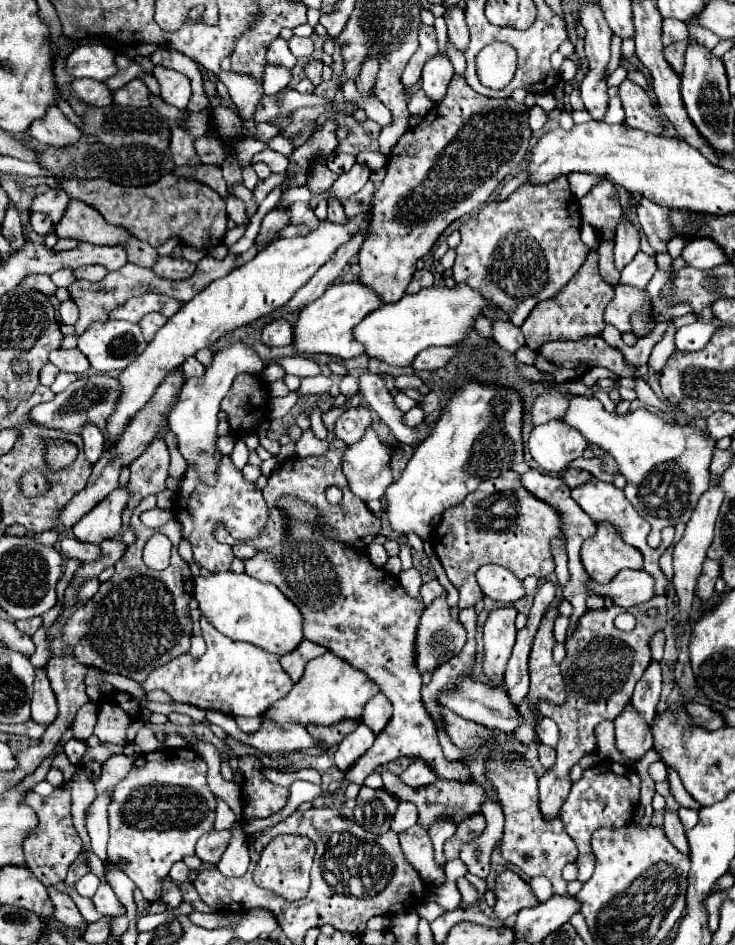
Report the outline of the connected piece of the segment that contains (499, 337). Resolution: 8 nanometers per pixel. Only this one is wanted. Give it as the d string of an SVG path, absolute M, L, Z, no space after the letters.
M494 320L492 334L494 334L496 344L502 346L504 350L508 350L510 354L516 354L522 346L526 346L526 340L524 340L520 328L516 328L514 324L510 324L506 320Z

